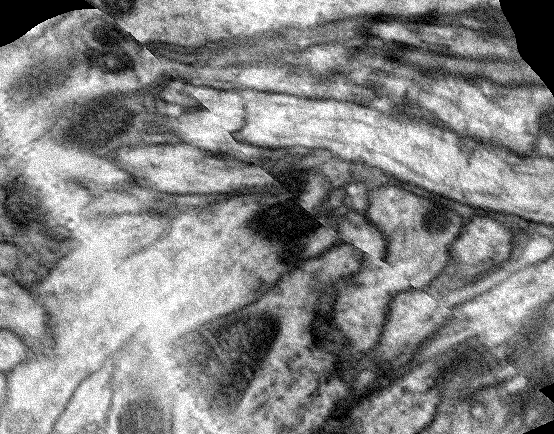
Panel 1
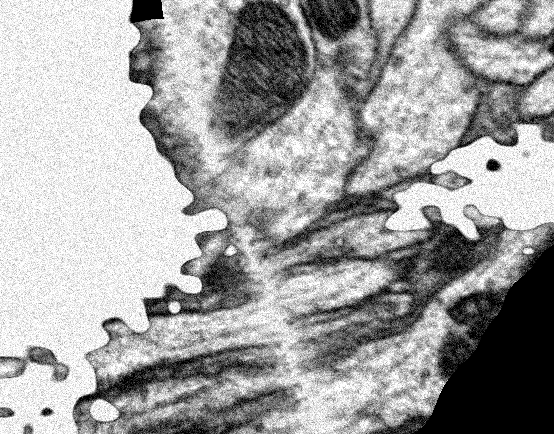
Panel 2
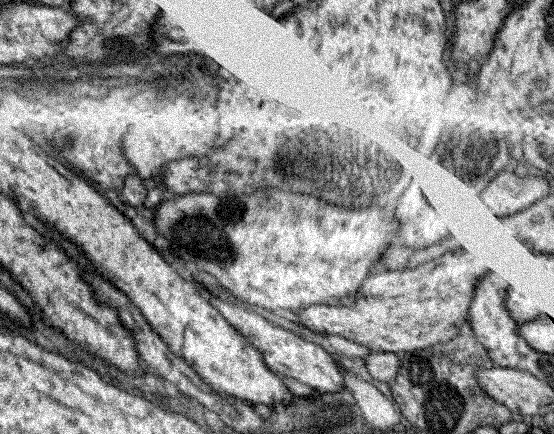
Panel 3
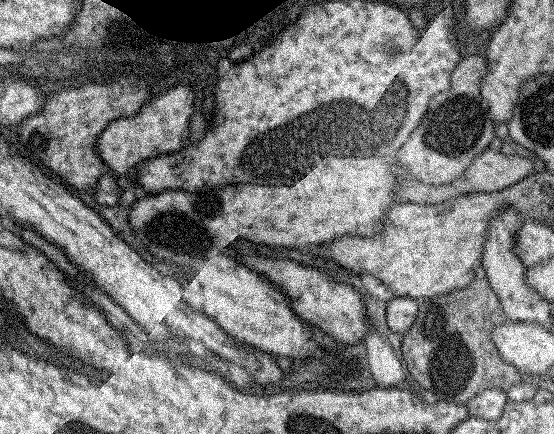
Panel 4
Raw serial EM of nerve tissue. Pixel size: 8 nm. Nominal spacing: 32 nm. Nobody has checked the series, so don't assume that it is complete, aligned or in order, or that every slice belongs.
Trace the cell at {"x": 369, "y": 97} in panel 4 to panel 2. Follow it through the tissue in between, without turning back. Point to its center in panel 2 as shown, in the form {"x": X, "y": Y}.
{"x": 233, "y": 38}

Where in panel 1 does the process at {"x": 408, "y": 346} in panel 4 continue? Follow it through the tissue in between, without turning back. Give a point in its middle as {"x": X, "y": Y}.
{"x": 40, "y": 216}

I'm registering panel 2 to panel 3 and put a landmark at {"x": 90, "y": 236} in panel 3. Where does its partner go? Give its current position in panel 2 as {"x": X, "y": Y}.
{"x": 159, "y": 347}

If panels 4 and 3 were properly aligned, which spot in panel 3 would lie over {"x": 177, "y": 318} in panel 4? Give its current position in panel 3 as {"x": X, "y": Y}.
{"x": 156, "y": 357}

